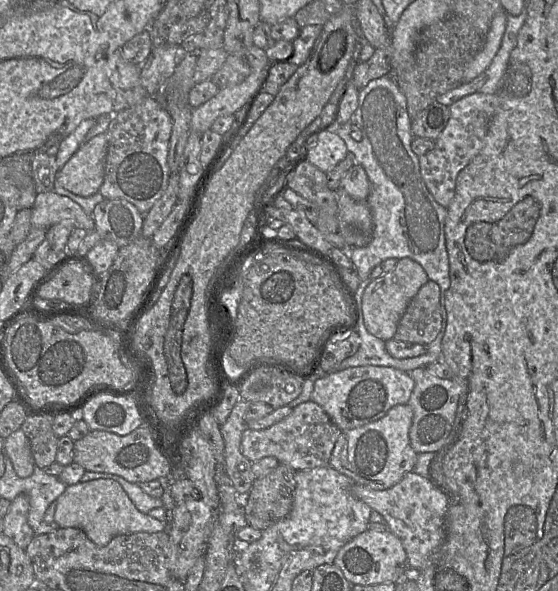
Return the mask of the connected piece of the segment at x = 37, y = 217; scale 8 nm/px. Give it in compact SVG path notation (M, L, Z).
M53 191L38 193L32 207L31 227L48 229L63 220L73 220L75 228L82 228L86 231L95 230L95 221L92 215L88 215L79 204L70 198Z

